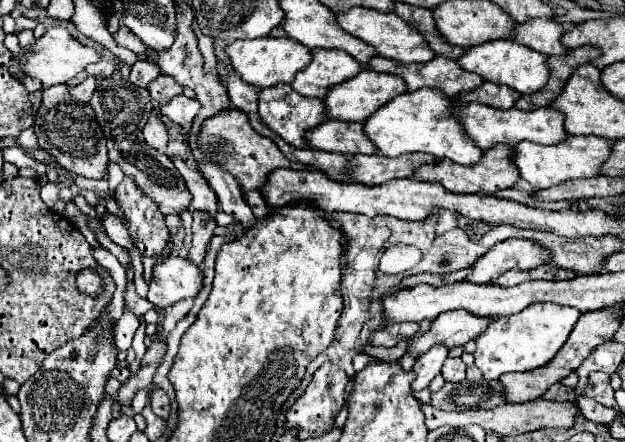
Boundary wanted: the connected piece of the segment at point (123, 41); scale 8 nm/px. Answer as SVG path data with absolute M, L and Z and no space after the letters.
M121 24L121 28L119 28L119 32L113 36L115 38L115 42L119 44L119 46L125 46L125 48L129 48L129 50L133 50L135 54L145 54L145 46L137 40L137 36L133 36L123 24Z

